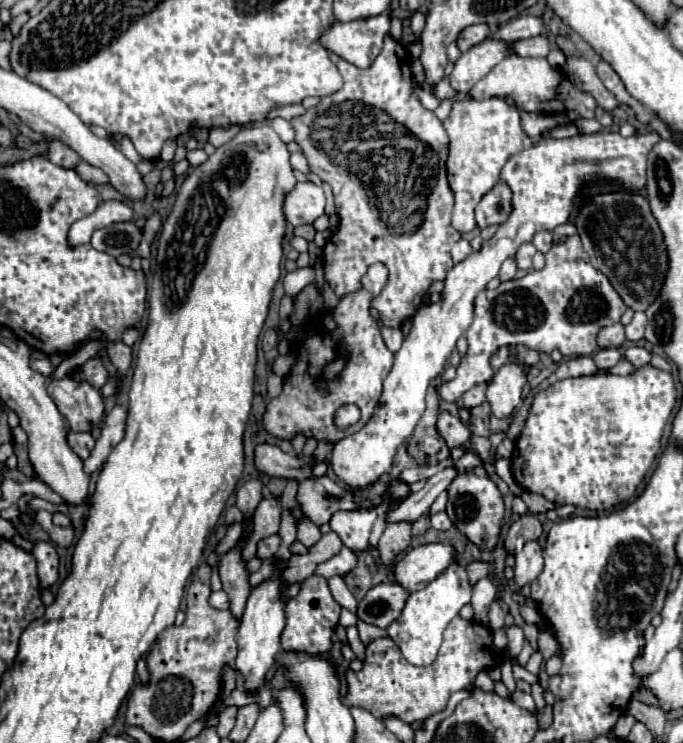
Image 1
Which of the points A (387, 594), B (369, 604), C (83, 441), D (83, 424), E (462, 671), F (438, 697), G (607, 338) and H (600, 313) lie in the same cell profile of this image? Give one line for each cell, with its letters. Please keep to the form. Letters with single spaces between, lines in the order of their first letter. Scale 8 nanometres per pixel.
A B
C
D
E F
G
H

